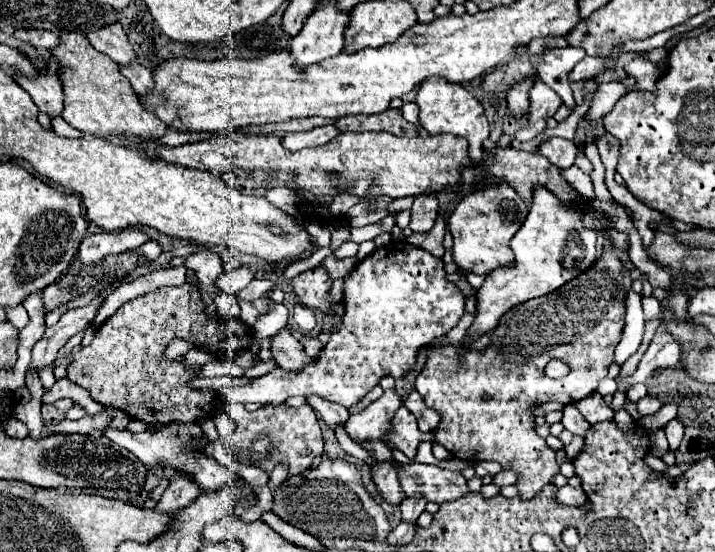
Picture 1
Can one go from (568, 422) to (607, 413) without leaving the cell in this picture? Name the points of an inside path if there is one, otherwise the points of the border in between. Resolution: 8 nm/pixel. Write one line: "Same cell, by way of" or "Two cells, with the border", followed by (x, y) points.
Two cells, with the border (575, 405), (579, 409), (579, 412), (581, 412), (581, 414), (583, 414), (583, 416), (586, 419), (588, 419), (588, 421), (590, 421), (592, 425)

